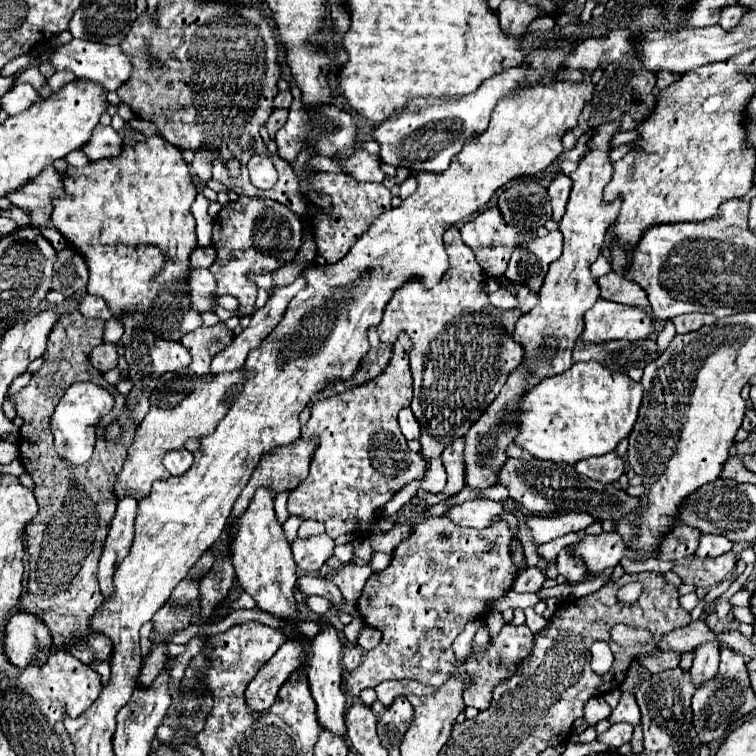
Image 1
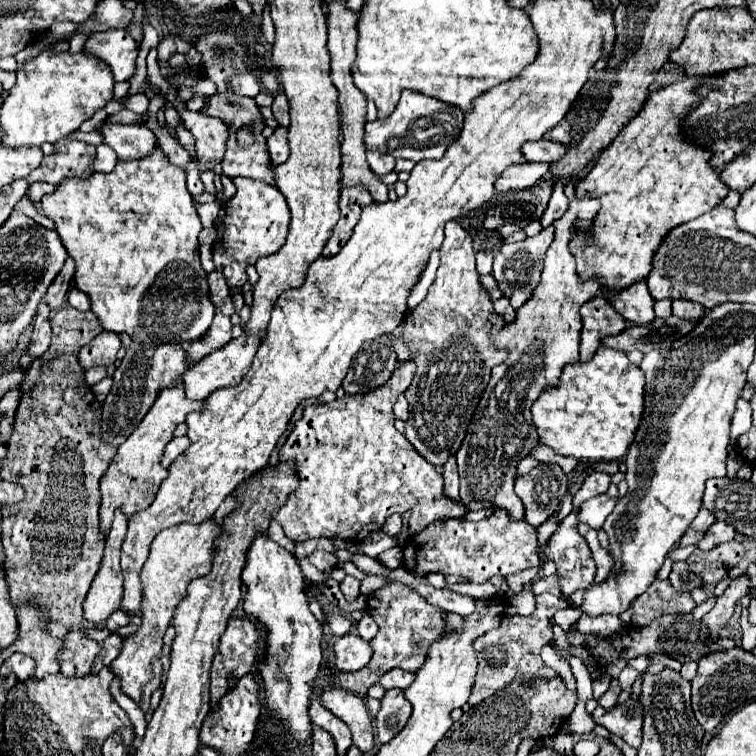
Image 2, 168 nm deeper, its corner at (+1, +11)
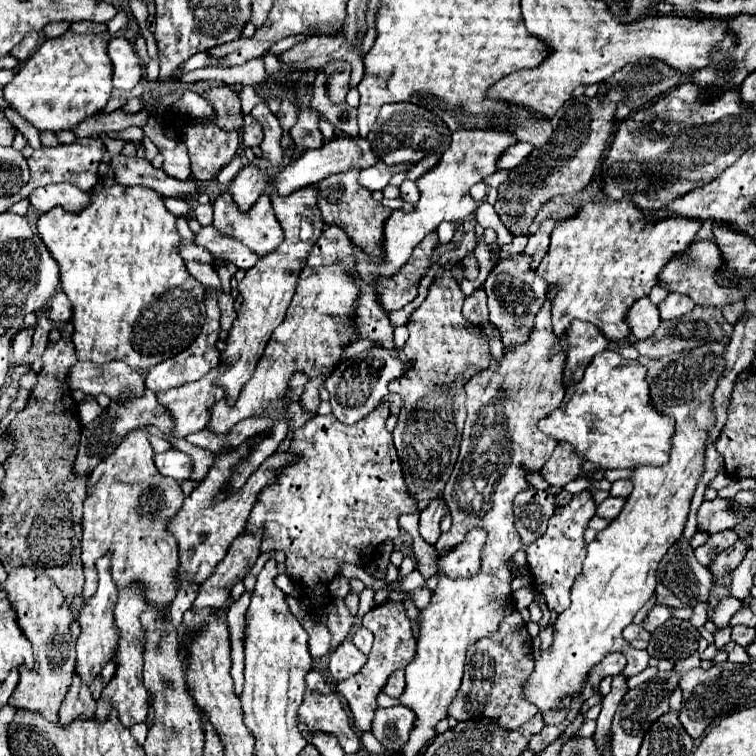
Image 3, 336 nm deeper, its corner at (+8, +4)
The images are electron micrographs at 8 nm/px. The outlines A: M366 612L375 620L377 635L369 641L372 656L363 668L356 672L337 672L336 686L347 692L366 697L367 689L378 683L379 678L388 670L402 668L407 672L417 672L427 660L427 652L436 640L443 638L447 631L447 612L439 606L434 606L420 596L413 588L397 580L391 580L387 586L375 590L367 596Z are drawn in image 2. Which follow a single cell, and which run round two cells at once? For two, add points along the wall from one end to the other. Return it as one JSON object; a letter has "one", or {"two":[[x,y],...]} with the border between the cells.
{"A":"one"}

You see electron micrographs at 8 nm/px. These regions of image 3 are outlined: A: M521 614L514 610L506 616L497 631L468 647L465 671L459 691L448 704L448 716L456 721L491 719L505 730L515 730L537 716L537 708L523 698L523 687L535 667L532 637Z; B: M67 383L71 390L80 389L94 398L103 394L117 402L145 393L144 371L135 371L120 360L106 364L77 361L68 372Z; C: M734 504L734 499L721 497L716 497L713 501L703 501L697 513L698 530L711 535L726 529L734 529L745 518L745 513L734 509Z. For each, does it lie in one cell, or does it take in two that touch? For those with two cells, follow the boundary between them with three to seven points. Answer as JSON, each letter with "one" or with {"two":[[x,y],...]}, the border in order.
{"A":"one","B":"one","C":"one"}

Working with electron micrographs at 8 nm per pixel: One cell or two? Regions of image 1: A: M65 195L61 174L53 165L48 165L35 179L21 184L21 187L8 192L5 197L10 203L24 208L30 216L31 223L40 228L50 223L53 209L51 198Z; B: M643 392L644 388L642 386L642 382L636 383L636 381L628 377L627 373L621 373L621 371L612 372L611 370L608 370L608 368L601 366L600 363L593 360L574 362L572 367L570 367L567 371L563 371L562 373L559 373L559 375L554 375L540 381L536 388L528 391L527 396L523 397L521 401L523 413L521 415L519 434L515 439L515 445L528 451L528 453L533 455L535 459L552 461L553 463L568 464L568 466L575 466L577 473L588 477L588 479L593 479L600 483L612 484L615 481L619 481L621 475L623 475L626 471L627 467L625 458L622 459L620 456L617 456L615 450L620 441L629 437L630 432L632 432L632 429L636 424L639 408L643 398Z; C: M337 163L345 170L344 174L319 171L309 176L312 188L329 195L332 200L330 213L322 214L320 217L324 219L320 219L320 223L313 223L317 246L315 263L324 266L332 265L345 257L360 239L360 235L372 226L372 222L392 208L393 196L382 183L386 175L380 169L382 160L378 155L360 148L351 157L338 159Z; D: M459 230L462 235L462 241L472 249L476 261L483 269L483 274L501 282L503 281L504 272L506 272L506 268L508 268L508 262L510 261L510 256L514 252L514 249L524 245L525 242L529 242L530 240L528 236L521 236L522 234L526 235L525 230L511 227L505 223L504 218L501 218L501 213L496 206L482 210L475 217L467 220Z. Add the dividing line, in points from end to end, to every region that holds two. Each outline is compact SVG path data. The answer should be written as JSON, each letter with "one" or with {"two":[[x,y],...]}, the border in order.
{"A":"one","B":{"two":[[614,452],[612,451],[598,457],[584,458],[574,465]]},"C":{"two":[[344,173],[362,181],[381,182]]},"D":"one"}

